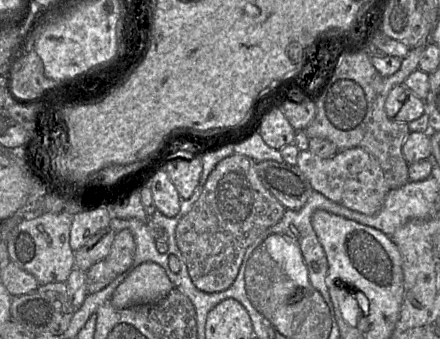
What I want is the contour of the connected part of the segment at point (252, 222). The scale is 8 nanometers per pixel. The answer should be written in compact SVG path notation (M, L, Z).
M236 153L221 160L208 176L198 200L176 227L176 242L186 260L190 278L193 284L204 292L221 292L228 289L238 276L247 248L277 224L286 211L261 183L256 163L248 156Z

